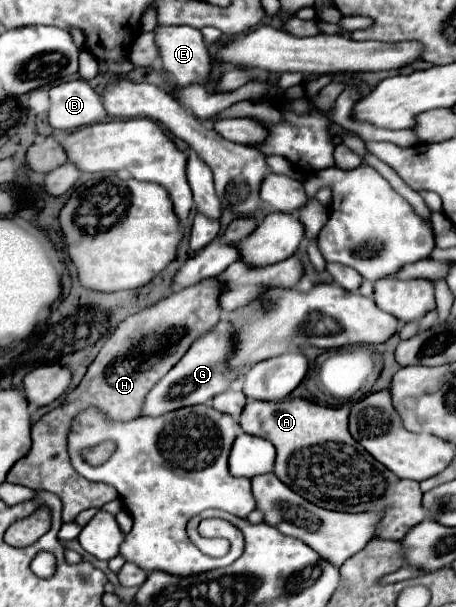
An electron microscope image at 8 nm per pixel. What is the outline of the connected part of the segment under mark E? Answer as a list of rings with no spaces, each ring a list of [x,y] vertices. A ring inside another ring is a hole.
[[[157,25],[155,43],[163,69],[173,75],[179,87],[187,87],[197,83],[201,77],[209,77],[211,55],[199,29],[187,25]]]

